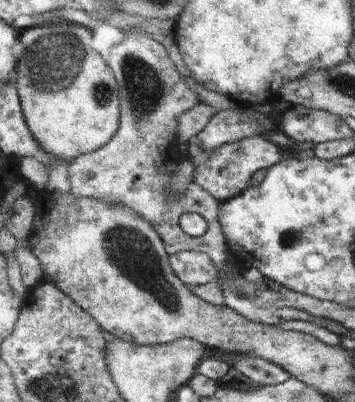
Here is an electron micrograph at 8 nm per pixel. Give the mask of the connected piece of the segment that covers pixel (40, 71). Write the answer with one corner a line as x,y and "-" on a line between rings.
60,19
52,26
36,28
27,24
20,36
24,51
18,58
16,90
22,99
23,114
32,135
40,142
40,146
44,146
44,150
48,150
48,154
54,154
56,160
60,160
58,164
52,164
52,170
48,170
48,184
45,188
57,196
71,194
70,174
65,167
80,154
88,154
107,145
119,128
119,93
114,82
115,74
104,64
100,54
92,50
90,36
90,29
84,28
83,25
66,24
65,20

